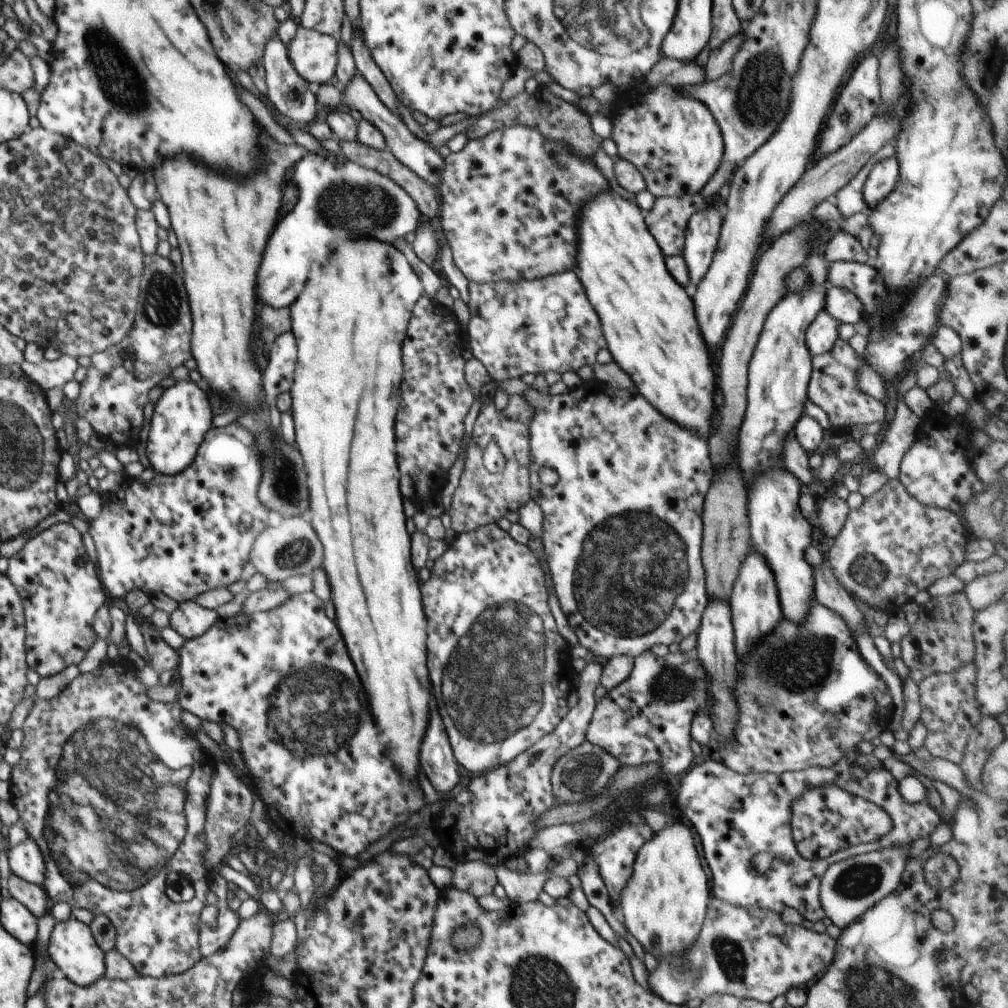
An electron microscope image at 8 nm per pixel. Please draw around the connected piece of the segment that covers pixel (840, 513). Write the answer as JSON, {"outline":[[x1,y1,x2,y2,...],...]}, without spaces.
{"outline":[[834,495,824,499,818,512,818,527,832,541,839,536,851,510,847,501]]}

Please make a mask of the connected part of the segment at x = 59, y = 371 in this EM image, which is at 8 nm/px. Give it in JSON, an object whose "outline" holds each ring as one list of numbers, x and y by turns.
{"outline":[[64,354,55,361,42,360,38,364,32,364,25,360,21,364,25,376,45,392,50,389,62,389,66,382,74,379,78,366,75,358]]}

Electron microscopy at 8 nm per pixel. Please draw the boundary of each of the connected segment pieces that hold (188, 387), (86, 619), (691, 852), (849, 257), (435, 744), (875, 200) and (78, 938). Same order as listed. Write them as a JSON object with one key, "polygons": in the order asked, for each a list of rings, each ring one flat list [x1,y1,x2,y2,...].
{"polygons":[[[178,381,164,390,150,421,146,458,157,475,177,475,194,462,198,447,212,425,212,409,206,391,193,381]],[[57,523,27,540,17,554,9,558,7,575,14,583,25,612,25,659,29,668,41,677,51,677,70,665,82,662,88,649,96,642,93,618,106,602,106,592,99,579,96,564,88,560,82,535,72,523]],[[675,820,654,832,654,836,640,847,619,902,625,927,658,962,665,956,680,955,694,944,710,900,708,878,698,857,694,836,688,826]],[[840,230,825,246,827,264,834,261,852,261,863,265,873,264,871,256,862,247,859,239,847,231]],[[432,710,432,720,422,744,420,760,422,760,424,774,428,776,428,780,438,792,450,792,460,782,458,762,452,754,448,734,436,710]],[[895,156,878,161,872,167,862,187,868,210,877,207,894,190,898,179,899,162]],[[78,919,56,922,48,952,58,967,58,975,65,976,79,987,87,987,105,976,105,952,97,945,91,928]]]}

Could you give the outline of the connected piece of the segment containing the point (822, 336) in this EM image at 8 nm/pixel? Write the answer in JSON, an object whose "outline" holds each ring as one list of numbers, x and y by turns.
{"outline":[[825,308,812,321,805,334,806,344,812,356,828,352,839,339,839,320]]}

